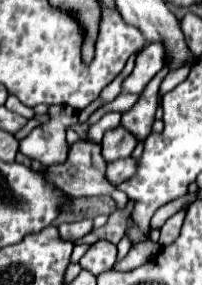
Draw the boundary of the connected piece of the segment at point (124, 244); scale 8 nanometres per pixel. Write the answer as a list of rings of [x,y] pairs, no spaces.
[[[131,218],[128,219],[125,235],[123,236],[121,241],[117,244],[117,261],[122,260],[127,255],[132,246],[130,239],[128,237],[128,229],[130,226],[131,226]]]

